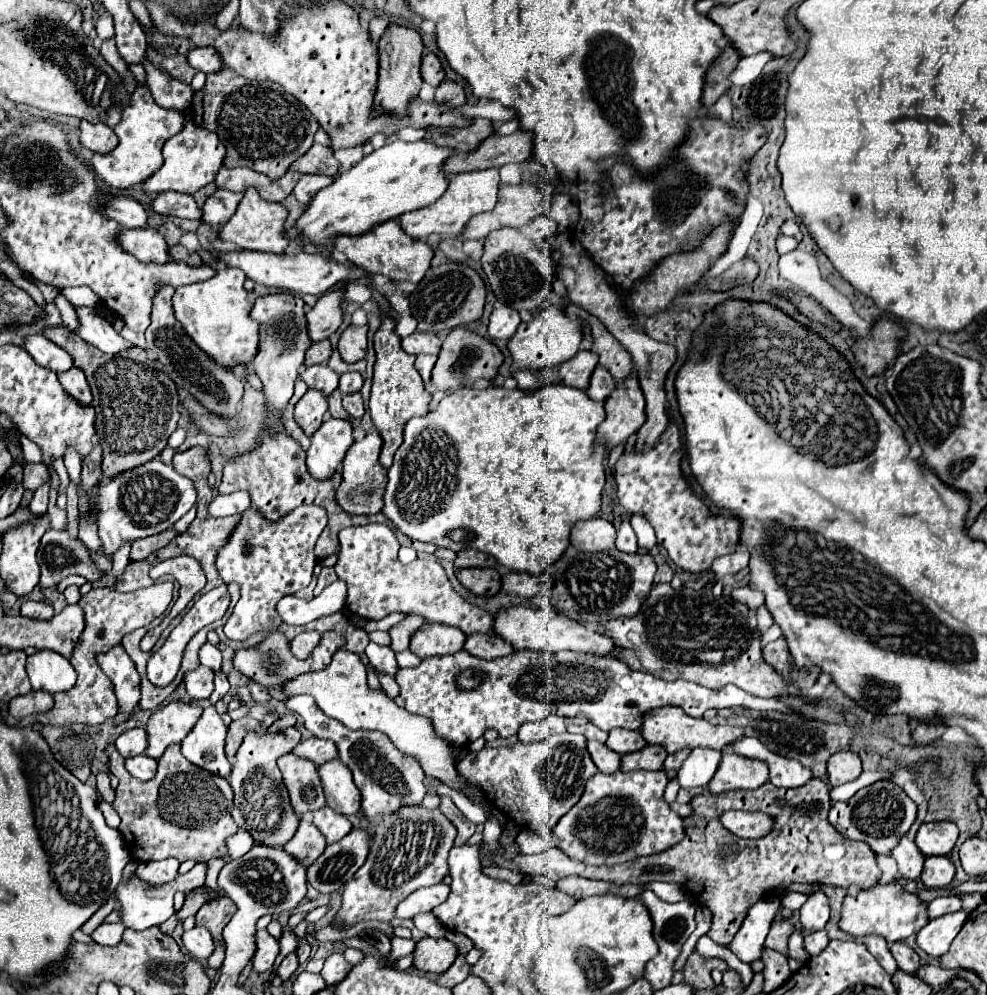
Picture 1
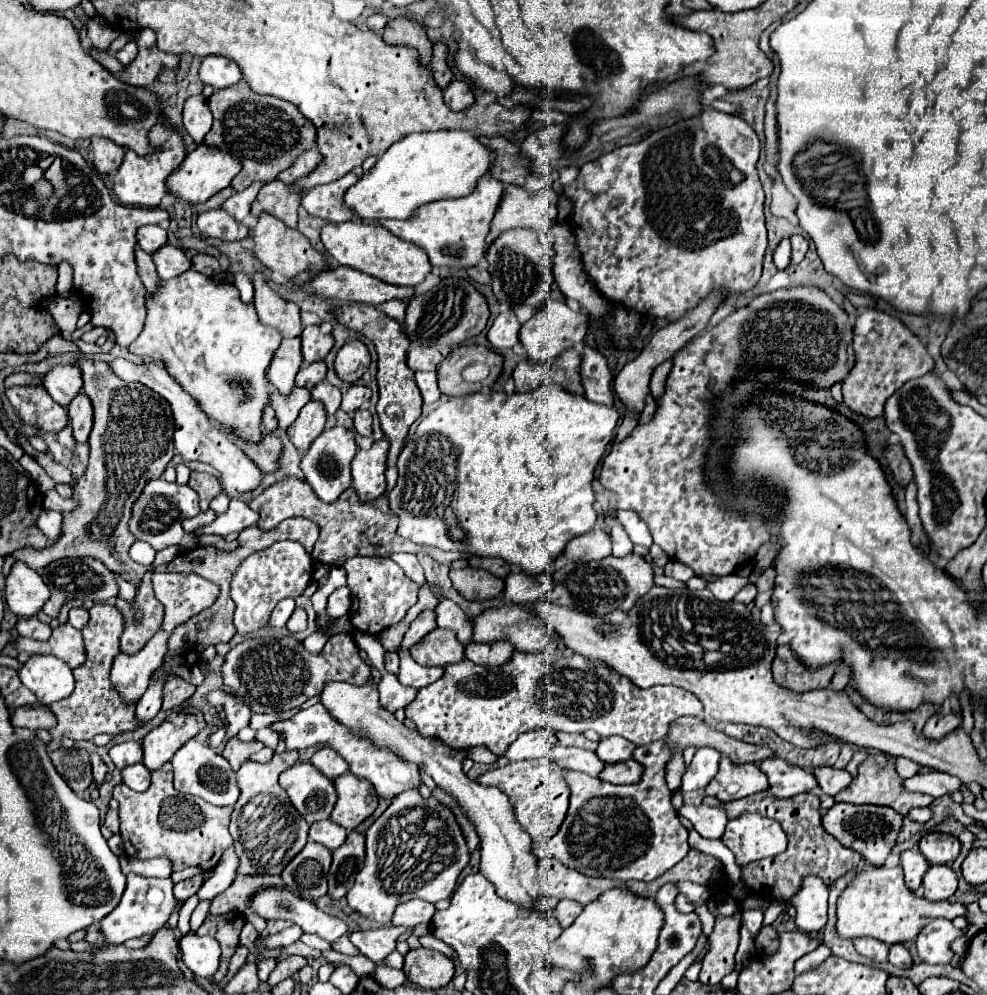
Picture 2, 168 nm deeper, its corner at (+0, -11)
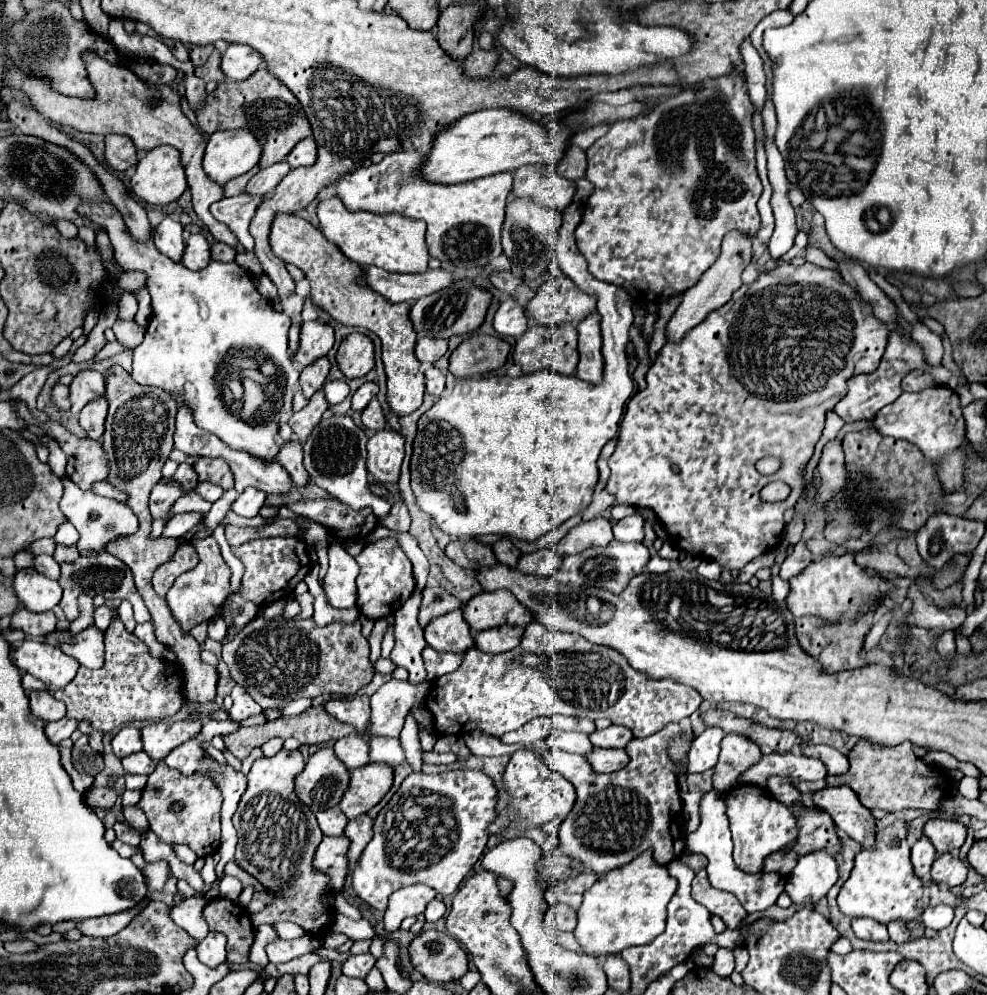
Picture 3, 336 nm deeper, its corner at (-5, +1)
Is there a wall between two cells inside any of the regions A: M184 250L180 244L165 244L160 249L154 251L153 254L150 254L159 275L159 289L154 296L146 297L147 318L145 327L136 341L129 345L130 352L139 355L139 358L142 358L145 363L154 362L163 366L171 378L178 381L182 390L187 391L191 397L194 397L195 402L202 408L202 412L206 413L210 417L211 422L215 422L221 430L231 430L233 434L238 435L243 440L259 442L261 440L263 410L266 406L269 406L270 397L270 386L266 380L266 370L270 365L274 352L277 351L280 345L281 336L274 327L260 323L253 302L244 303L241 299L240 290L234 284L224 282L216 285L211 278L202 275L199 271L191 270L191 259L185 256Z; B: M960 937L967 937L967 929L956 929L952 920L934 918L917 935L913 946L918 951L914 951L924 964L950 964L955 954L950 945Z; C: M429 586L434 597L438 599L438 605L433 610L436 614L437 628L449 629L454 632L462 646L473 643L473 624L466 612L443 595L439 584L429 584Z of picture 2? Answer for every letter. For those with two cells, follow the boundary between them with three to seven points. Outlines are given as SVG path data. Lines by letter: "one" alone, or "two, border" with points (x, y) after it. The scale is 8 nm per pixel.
A: two, border (190, 270), (185, 270), (167, 280), (160, 280)
B: one
C: one

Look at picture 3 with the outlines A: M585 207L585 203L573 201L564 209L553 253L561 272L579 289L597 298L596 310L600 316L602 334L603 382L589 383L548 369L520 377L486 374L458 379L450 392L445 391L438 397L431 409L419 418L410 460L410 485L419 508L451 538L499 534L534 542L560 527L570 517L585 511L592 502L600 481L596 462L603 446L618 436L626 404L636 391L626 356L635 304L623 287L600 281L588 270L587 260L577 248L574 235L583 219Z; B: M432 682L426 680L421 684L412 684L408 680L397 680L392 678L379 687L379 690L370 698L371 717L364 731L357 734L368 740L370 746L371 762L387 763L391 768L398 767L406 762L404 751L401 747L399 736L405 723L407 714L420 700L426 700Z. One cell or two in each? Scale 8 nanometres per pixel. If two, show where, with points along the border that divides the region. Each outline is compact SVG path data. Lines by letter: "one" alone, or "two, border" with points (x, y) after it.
A: one
B: two, border (397, 738), (372, 735), (367, 739)

